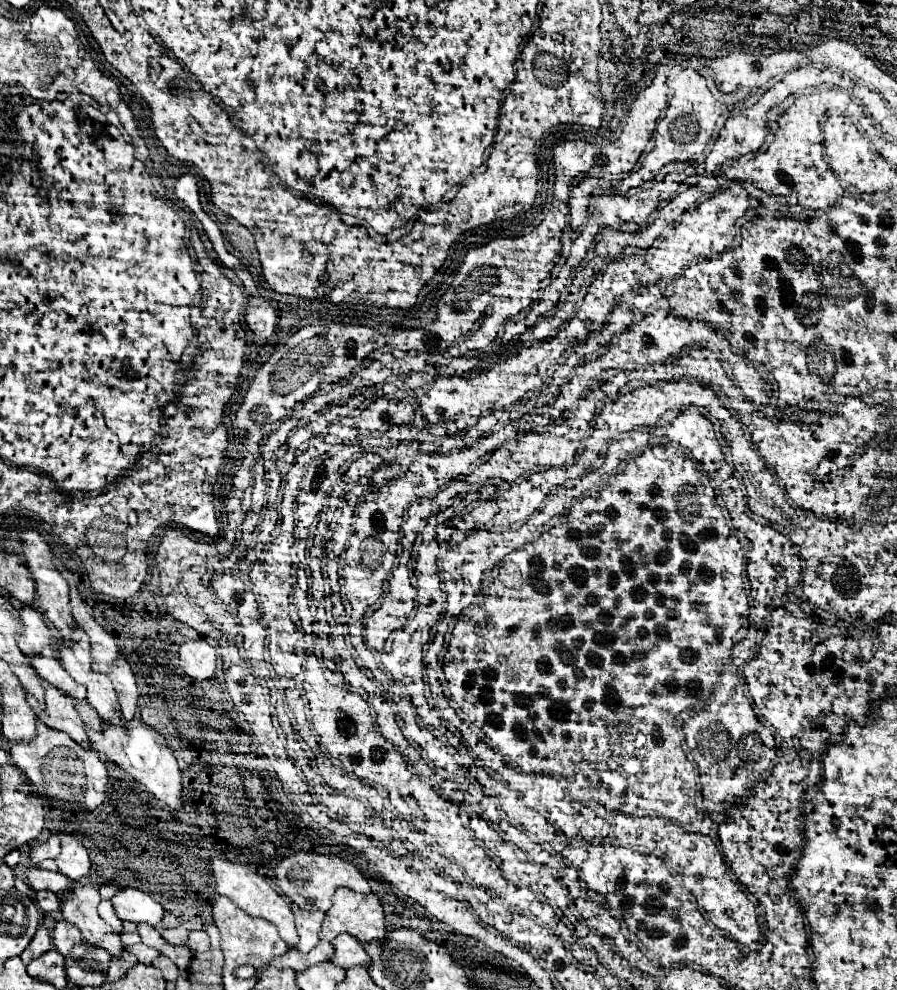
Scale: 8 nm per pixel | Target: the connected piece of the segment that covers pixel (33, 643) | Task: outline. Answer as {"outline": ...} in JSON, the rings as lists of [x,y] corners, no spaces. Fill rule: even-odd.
{"outline":[[[13,597],[9,599],[9,603],[19,611],[19,617],[23,621],[23,631],[21,635],[17,635],[19,649],[25,655],[29,655],[31,651],[47,651],[53,643],[53,629],[45,623],[43,615]]]}

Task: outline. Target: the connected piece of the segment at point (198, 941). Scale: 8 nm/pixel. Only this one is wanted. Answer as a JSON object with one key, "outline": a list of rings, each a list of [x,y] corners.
{"outline":[[[191,931],[187,937],[187,947],[191,951],[207,951],[209,949],[209,935],[205,931]]]}

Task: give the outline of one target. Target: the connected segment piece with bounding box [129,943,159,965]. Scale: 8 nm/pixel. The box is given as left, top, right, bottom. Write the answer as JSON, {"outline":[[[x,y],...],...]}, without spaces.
{"outline":[[[143,943],[129,947],[129,951],[131,951],[131,953],[137,957],[137,961],[139,961],[139,963],[143,963],[143,965],[151,965],[151,961],[153,961],[155,957],[159,957],[159,951],[149,949],[149,947],[145,947]]]}

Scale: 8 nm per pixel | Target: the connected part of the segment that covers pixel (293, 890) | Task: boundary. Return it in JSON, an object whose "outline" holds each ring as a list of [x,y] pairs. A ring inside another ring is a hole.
{"outline":[[[315,853],[289,855],[275,865],[273,877],[277,879],[279,891],[285,897],[289,897],[291,903],[295,903],[299,909],[307,911],[327,911],[327,907],[331,907],[331,895],[335,893],[337,887],[349,887],[361,893],[371,891],[371,885],[367,885],[367,879],[361,875],[359,867],[331,855],[315,855]]]}

